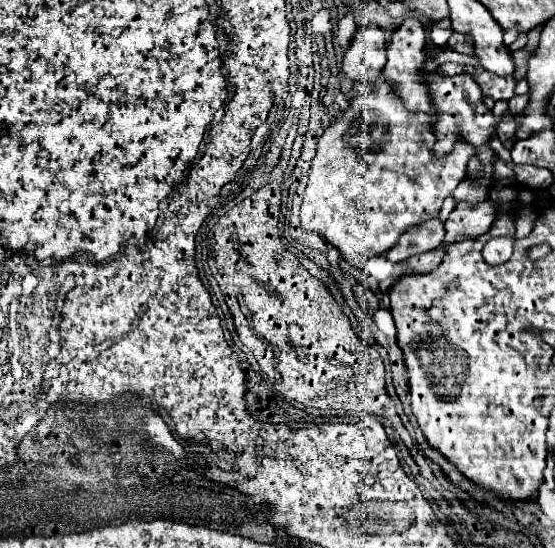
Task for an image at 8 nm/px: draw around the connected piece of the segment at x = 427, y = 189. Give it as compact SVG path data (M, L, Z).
M393 88L363 90L357 94L349 102L349 108L329 124L319 138L301 204L301 226L319 232L325 242L339 248L349 264L363 268L367 258L391 250L407 228L437 216L443 200L463 180L465 166L476 155L476 149L457 136L452 152L445 158L435 158L435 152L431 150L431 134L427 132L429 122L431 116L427 112L409 112Z

